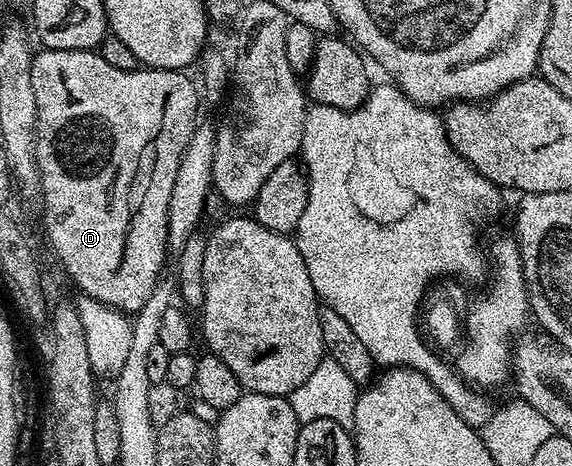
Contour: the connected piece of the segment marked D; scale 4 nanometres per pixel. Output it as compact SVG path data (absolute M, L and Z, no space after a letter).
M38 49L33 55L33 63L31 64L31 88L35 88L35 108L37 109L37 167L39 168L39 176L41 177L41 200L39 209L45 213L45 234L49 237L49 246L57 253L57 258L61 261L63 269L69 273L69 278L82 290L86 299L92 300L101 306L114 306L115 309L122 312L135 312L139 308L143 308L143 304L147 304L147 296L151 296L151 292L157 287L157 282L163 277L161 270L165 266L165 258L167 259L167 203L171 200L171 187L175 185L175 172L179 172L179 160L183 160L183 152L187 148L187 144L191 140L193 130L199 121L197 115L197 88L198 83L188 78L188 73L180 70L154 70L152 68L136 68L133 70L123 71L115 68L112 64L107 64L97 50L46 50Z

